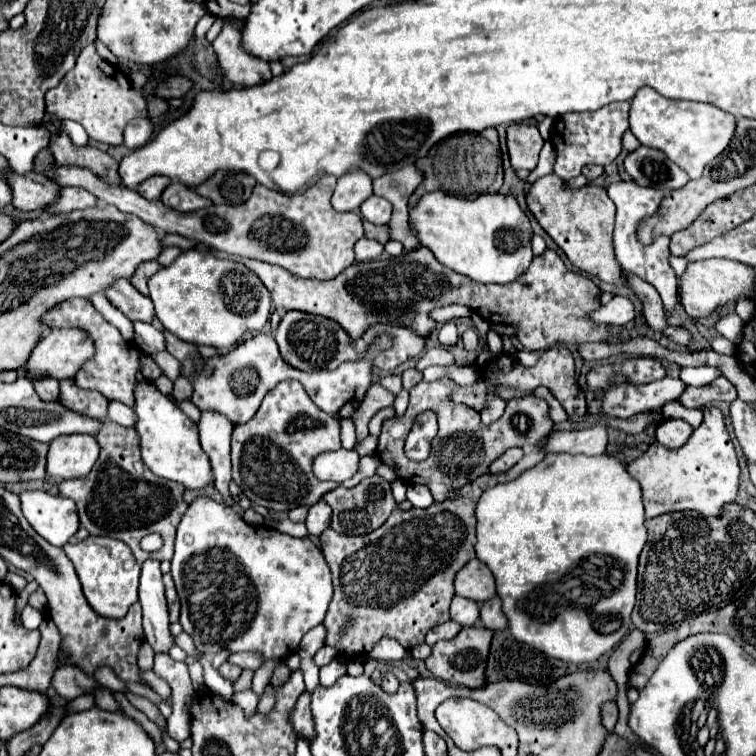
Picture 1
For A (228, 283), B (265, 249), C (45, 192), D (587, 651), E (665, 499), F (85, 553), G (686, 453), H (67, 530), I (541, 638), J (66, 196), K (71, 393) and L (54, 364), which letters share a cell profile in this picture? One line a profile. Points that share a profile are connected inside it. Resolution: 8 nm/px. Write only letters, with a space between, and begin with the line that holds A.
A
B
C
D I
E G
F
H
J
K
L

